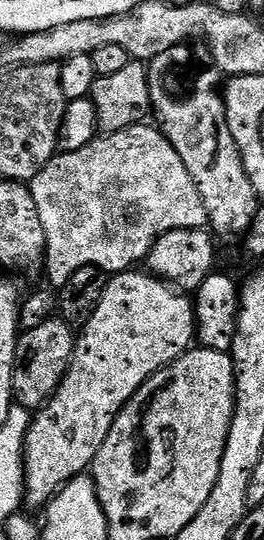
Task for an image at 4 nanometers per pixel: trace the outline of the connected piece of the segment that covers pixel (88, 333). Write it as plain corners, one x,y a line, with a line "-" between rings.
126,271
110,276
103,299
95,307
95,315
80,330
73,362
61,380
61,386
47,404
36,410
25,439
25,495
26,506
44,510
54,495
64,489
71,479
82,476
92,466
99,447
107,439
117,416
147,383
151,375
172,366
194,348
197,336
197,311
192,300
172,284
148,271

